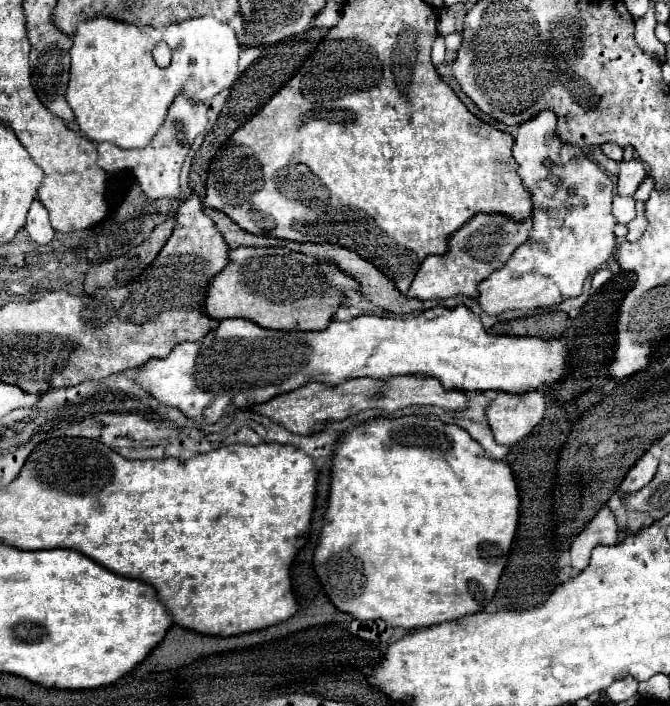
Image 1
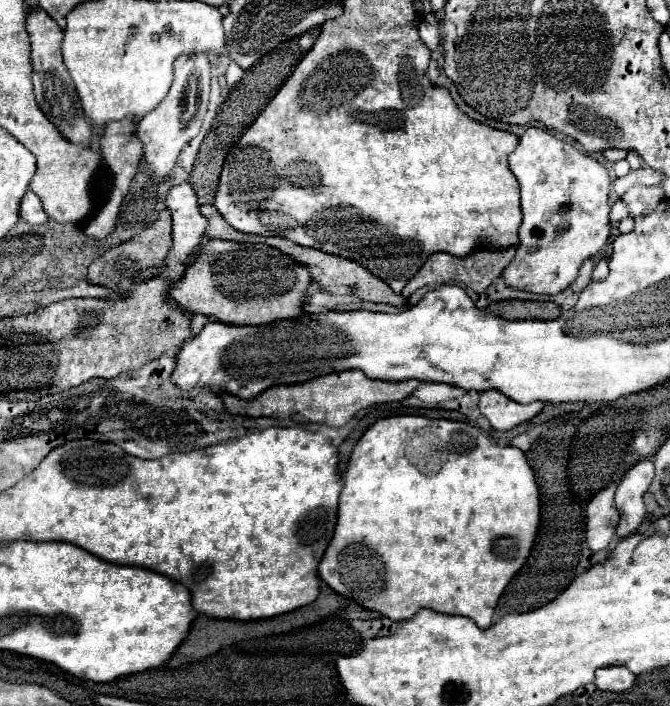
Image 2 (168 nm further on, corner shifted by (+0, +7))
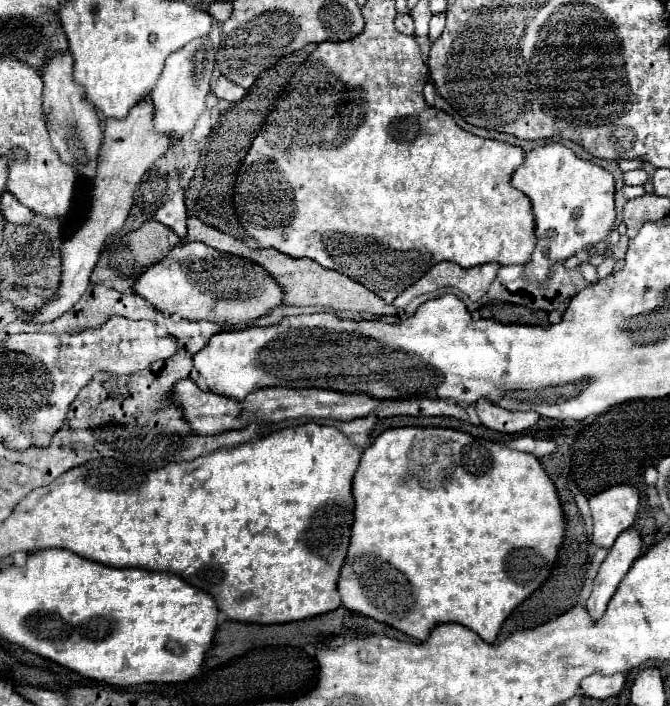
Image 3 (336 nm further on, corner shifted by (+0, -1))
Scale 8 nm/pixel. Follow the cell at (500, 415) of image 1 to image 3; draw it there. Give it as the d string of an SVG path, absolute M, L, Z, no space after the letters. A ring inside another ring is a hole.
M480 398L476 404L476 412L482 420L484 426L496 430L496 432L504 432L504 434L516 434L522 430L532 428L540 414L538 412L510 412L510 410L502 410L496 404L492 404L486 398Z

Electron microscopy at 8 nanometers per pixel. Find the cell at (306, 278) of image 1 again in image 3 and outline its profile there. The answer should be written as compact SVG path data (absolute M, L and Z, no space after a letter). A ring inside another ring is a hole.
M202 242L178 244L134 282L134 290L162 314L208 320L226 328L244 328L282 304L282 288L258 264L212 250Z

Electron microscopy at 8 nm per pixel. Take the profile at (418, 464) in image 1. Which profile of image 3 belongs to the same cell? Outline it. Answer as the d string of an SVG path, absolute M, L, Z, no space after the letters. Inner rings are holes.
M390 428L382 432L376 438L376 442L370 448L366 448L362 454L360 466L354 474L354 502L356 508L354 508L350 548L338 582L342 606L350 612L358 612L362 616L370 616L378 622L384 622L418 640L426 640L430 632L440 624L456 622L480 634L484 642L494 644L504 620L550 578L550 572L556 566L558 552L566 536L560 496L556 492L554 482L550 480L550 476L546 474L546 470L542 468L536 456L528 452L512 450L498 442L474 438L466 432L452 430L452 428Z

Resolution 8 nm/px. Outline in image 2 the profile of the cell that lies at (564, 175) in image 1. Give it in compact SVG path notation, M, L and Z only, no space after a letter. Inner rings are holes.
M538 126L526 128L516 150L510 154L510 168L516 180L520 182L524 222L520 226L520 246L516 250L514 260L504 270L502 278L506 286L516 288L516 290L526 290L532 294L558 294L566 290L578 278L578 270L584 264L584 260L602 252L602 248L606 248L610 240L608 170L598 160L590 158L588 154L556 138L546 128L538 128Z

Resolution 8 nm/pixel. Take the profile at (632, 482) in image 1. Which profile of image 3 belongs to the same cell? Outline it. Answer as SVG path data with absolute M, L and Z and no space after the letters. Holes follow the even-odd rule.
M630 528L630 532L624 532L614 542L614 548L610 548L608 556L604 558L604 562L594 578L594 590L586 602L586 610L594 622L602 618L610 598L616 594L618 584L628 574L632 562L640 554L642 554L642 540L634 528Z

